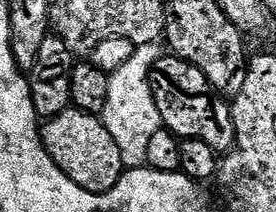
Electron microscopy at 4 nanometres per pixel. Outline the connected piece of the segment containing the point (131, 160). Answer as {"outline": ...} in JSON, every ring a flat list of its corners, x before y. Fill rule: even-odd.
{"outline":[[155,43,137,46,133,52,118,70,110,73,108,103,104,103,100,116,104,127,108,127,108,135,112,135,112,139,116,139,116,147,120,147,123,166,126,169,141,169,148,159,148,142,158,129,163,128,160,111,156,111,156,99,152,99,150,72,164,56,164,49,161,44]]}

